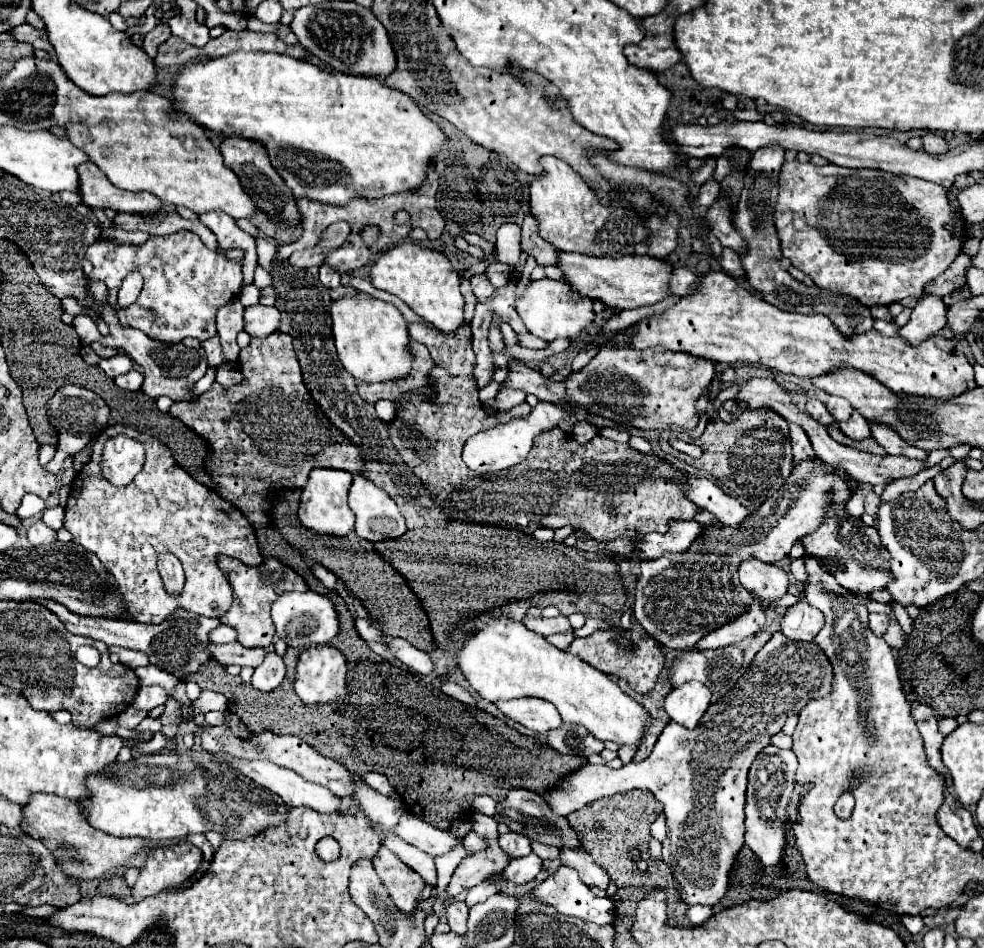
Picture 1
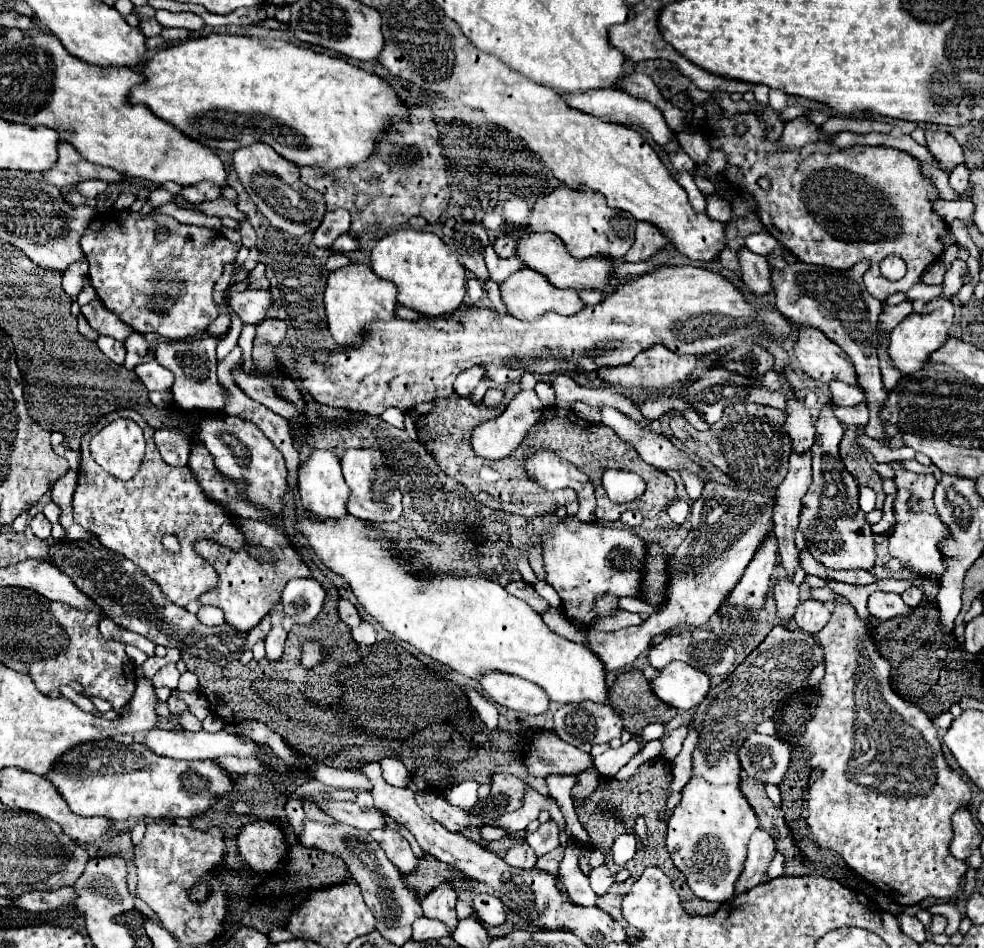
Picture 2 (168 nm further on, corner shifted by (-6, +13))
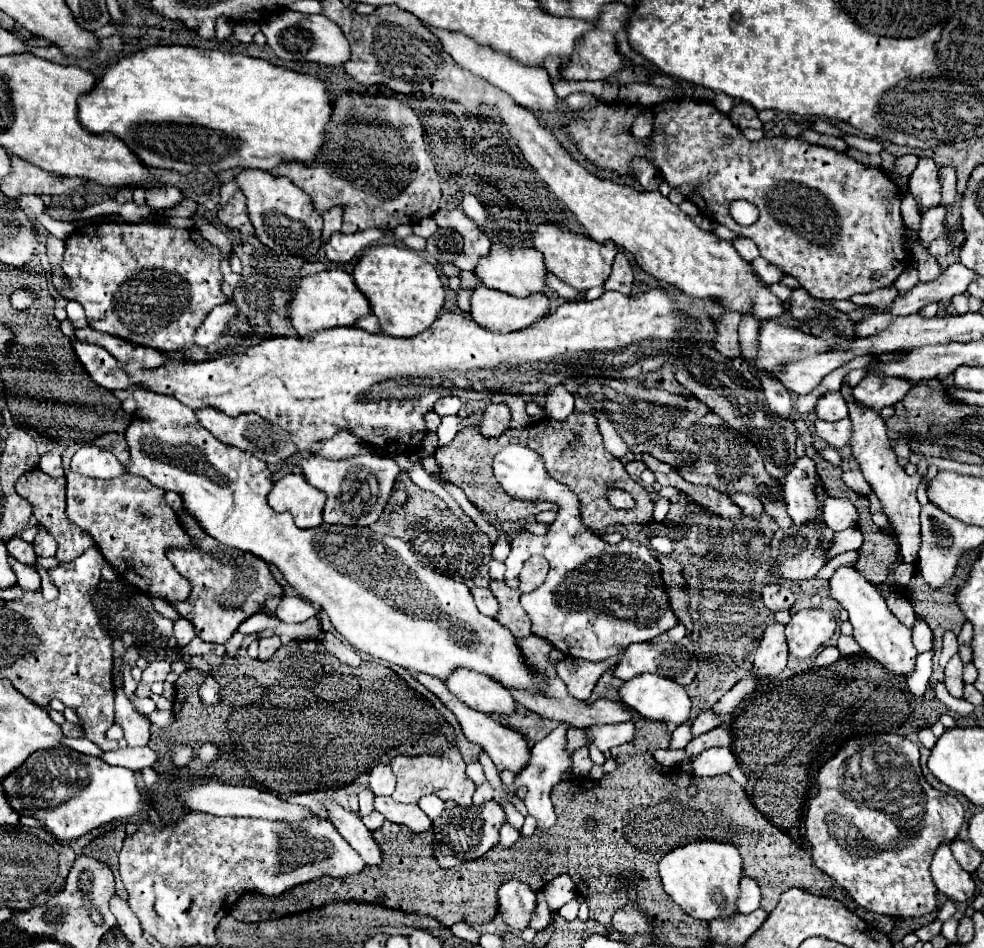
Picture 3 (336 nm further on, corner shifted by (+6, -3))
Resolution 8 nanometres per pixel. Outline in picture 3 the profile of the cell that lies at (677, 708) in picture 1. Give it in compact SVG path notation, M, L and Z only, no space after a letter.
M640 674L638 678L624 682L618 692L620 698L642 718L674 726L680 726L690 718L692 702L686 690L658 674Z

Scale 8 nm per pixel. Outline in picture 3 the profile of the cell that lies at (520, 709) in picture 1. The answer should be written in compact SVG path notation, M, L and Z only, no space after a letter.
M458 668L446 680L446 686L470 708L484 712L498 722L506 720L506 716L516 714L516 700L512 698L512 694L490 676Z

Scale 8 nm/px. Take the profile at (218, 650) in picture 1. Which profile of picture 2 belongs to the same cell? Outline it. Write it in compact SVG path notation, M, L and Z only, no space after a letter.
M96 538L78 542L60 540L58 544L52 544L48 550L52 550L52 564L60 572L68 574L72 582L88 598L100 604L100 608L106 612L110 620L114 620L126 630L142 634L158 646L188 650L190 654L210 660L224 668L228 662L236 660L244 650L250 650L258 640L264 640L272 628L270 614L264 616L264 620L260 620L260 624L256 624L256 628L252 628L248 634L236 632L236 628L232 628L230 624L220 624L212 628L200 624L200 620L196 620L196 616L190 614L186 608L172 604L172 600L168 600L168 596L162 594L156 582L150 576L146 576L136 564L126 560L122 554L104 548Z

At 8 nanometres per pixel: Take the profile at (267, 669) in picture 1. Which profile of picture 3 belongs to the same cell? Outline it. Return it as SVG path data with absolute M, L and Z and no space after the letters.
M272 634L268 638L262 638L260 640L260 654L258 654L258 658L260 660L268 660L280 646L282 646L282 642L280 642L280 638L276 634Z

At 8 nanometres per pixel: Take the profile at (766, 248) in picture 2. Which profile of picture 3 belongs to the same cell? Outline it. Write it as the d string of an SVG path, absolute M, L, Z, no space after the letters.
M758 256L756 260L752 260L750 264L752 264L752 268L756 270L756 274L758 274L766 284L774 284L774 282L778 282L778 280L784 276L782 270L778 270L774 264L770 264L768 260L764 260L762 256Z

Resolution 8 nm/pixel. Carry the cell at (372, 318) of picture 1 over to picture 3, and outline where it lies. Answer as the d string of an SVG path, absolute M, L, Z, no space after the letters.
M330 268L320 274L304 276L296 288L294 300L288 306L292 326L300 336L308 336L332 326L356 326L356 320L368 314L372 314L372 308L368 308L368 298L356 288L352 276L342 268Z

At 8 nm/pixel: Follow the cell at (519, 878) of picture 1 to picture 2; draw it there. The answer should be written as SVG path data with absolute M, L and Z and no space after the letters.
M548 820L546 824L540 824L536 832L526 829L524 840L536 850L536 856L544 856L560 844L560 828L554 820Z

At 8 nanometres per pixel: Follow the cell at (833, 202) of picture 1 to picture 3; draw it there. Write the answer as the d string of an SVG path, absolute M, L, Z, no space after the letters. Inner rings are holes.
M684 98L684 100L676 100L676 102L662 102L662 104L658 104L658 106L654 108L654 110L656 110L656 118L654 118L654 130L652 130L652 136L650 136L650 140L654 142L654 146L652 146L652 150L644 150L642 142L636 142L636 140L632 138L630 130L628 130L628 128L632 126L632 120L634 120L634 114L636 114L638 108L640 108L640 106L620 106L620 108L616 106L616 108L612 108L612 106L608 106L608 104L602 104L602 106L598 106L598 108L592 110L592 112L582 112L582 110L578 110L578 112L576 112L576 118L570 118L570 116L568 116L564 124L566 124L568 132L572 134L574 142L578 144L578 150L580 150L590 162L594 162L594 164L596 164L598 168L602 168L602 170L612 170L612 172L618 172L618 174L630 174L630 160L632 160L634 156L646 156L646 158L662 172L662 176L666 178L666 182L668 182L672 188L678 188L690 202L694 202L702 212L706 210L706 214L712 216L718 224L722 224L722 226L734 230L736 234L742 234L742 236L754 240L756 246L758 246L758 250L760 250L760 256L762 256L762 258L766 258L768 262L772 262L774 266L778 266L780 270L784 270L786 274L794 276L794 278L800 282L800 286L804 286L812 296L816 296L816 298L830 298L830 300L850 300L850 296L854 296L854 294L868 294L868 292L874 292L874 290L880 290L880 288L890 288L890 286L894 284L894 280L896 280L904 270L908 270L908 268L912 266L912 260L904 260L904 258L908 256L908 250L906 250L906 238L904 238L906 226L904 226L904 220L902 220L902 214L900 214L902 196L900 196L896 184L894 184L886 174L882 174L880 168L866 166L866 164L862 164L862 162L850 158L850 156L846 156L844 152L836 152L836 150L830 150L830 148L824 148L824 146L814 146L814 144L808 144L808 142L804 142L804 140L800 140L800 138L790 138L790 136L784 136L784 138L762 138L762 140L758 140L758 142L750 142L750 140L742 134L742 130L730 122L730 118L728 118L726 114L722 114L722 112L718 112L718 110L714 108L714 104L696 102L696 100L692 100L692 98ZM734 200L748 200L748 202L752 202L752 204L760 210L760 218L758 218L752 226L740 226L738 222L730 222L730 212L728 212L728 208L730 208L730 202L734 202ZM874 272L880 272L882 278L880 278L880 280L874 280L874 278L872 278Z

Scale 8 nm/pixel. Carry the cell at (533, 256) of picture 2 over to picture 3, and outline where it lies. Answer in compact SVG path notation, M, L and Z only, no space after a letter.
M494 244L490 256L482 258L474 270L474 274L482 280L484 286L496 288L520 298L528 298L536 292L542 292L546 288L546 266L544 256L534 248L522 248L522 246L506 246L506 244Z

